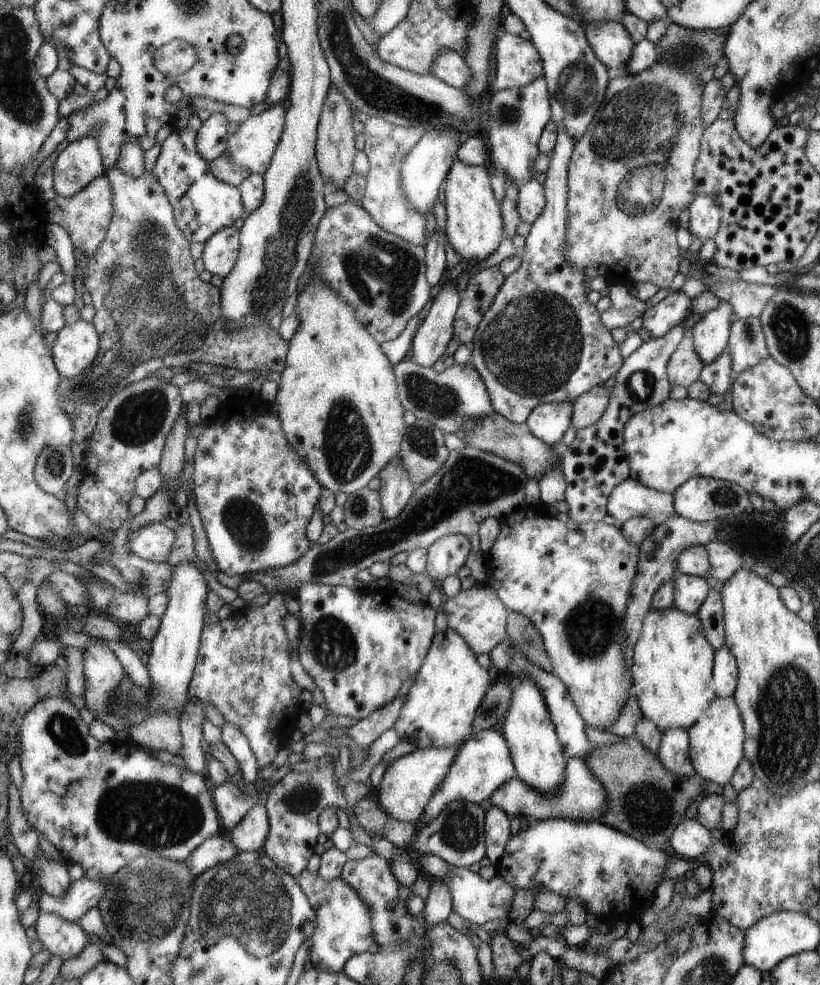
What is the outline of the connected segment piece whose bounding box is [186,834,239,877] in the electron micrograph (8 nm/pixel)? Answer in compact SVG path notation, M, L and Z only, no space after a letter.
M225 834L218 837L211 836L190 854L186 864L190 868L190 874L197 877L209 868L226 862L233 856L238 856L238 853L236 846L230 842Z

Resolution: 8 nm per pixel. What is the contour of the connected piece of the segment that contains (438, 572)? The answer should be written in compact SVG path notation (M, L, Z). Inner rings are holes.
M446 535L433 542L428 548L426 574L440 582L464 567L471 551L469 536Z

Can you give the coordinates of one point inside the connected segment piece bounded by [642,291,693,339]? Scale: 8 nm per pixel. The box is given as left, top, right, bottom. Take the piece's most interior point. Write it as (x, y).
(660, 319)

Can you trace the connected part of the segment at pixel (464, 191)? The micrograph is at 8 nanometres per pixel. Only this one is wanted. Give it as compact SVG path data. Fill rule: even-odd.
M454 160L446 176L446 238L455 252L462 257L463 265L472 265L488 258L502 242L505 222L500 216L500 204L494 198L490 184L490 172L486 165L468 166L462 160Z

